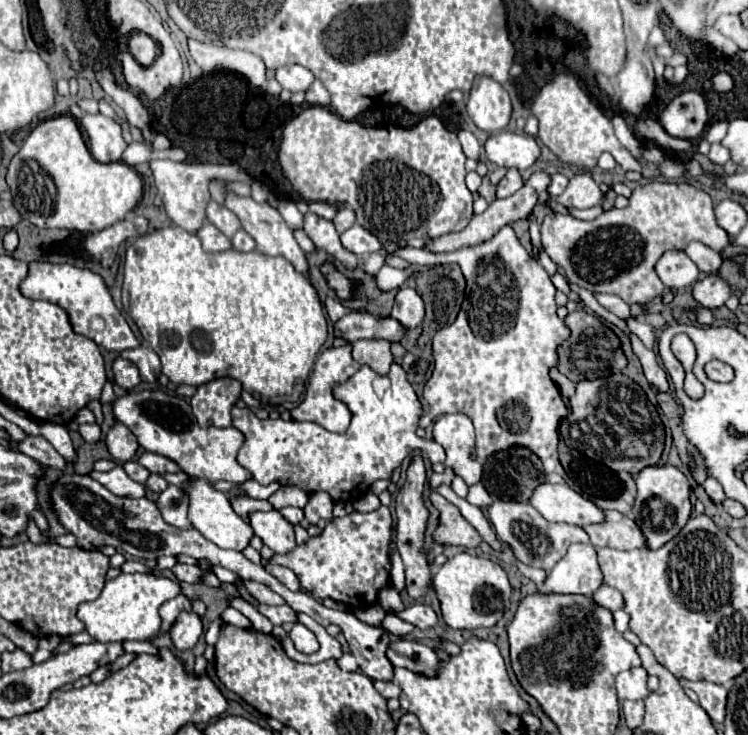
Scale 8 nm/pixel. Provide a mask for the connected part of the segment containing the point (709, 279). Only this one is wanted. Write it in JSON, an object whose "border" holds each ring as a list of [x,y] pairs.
{"border":[[[706,275],[706,277],[698,279],[694,285],[696,301],[708,309],[716,309],[716,307],[724,305],[730,295],[732,295],[732,287],[720,275]]]}

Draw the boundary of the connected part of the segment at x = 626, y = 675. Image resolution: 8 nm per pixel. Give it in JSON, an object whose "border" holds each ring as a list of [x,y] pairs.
{"border":[[[634,667],[628,669],[624,673],[620,673],[616,677],[616,689],[618,689],[618,699],[626,701],[626,699],[644,699],[650,695],[648,687],[648,673],[644,667]]]}

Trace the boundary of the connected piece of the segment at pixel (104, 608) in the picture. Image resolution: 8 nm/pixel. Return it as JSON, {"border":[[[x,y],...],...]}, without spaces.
{"border":[[[118,575],[116,579],[108,579],[100,597],[96,601],[80,603],[78,619],[84,623],[86,631],[94,641],[110,643],[110,641],[146,641],[160,631],[160,615],[158,609],[164,601],[172,599],[180,593],[180,585],[166,577],[156,575]]]}

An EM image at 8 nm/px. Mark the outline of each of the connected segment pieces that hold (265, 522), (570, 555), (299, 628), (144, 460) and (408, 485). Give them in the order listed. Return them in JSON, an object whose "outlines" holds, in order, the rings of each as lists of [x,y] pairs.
{"outlines":[[[[256,511],[250,515],[250,525],[264,545],[268,545],[274,553],[284,555],[296,549],[294,527],[278,511]]],[[[592,543],[570,545],[568,553],[548,573],[544,585],[538,591],[554,593],[580,593],[592,597],[592,593],[604,583],[604,575],[598,567],[596,547]]],[[[294,623],[292,631],[288,635],[300,653],[316,653],[320,649],[316,635],[302,623]]],[[[142,453],[138,463],[142,467],[146,467],[150,473],[166,473],[166,471],[168,473],[178,473],[180,471],[180,467],[174,461],[162,457],[162,455],[154,455],[154,453]]],[[[416,455],[406,471],[406,483],[400,487],[398,493],[398,525],[396,525],[396,533],[398,533],[398,551],[402,555],[404,567],[406,567],[406,589],[408,595],[412,599],[420,599],[426,595],[428,585],[432,581],[432,571],[426,563],[426,555],[422,549],[424,543],[424,529],[426,529],[426,519],[428,519],[428,511],[422,503],[422,491],[424,491],[424,483],[426,483],[426,473],[424,473],[424,461],[420,455]]]]}

